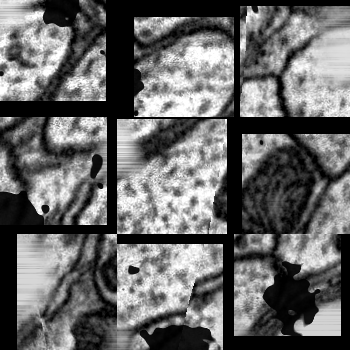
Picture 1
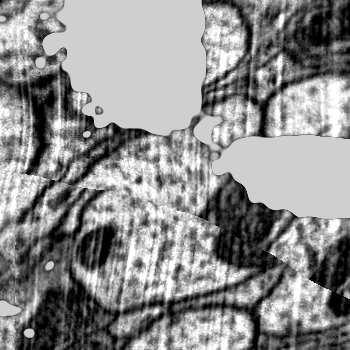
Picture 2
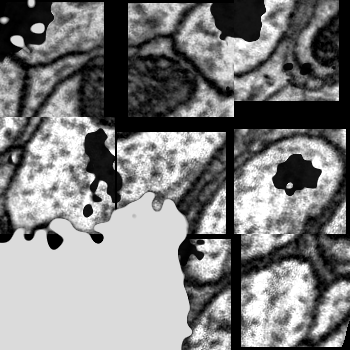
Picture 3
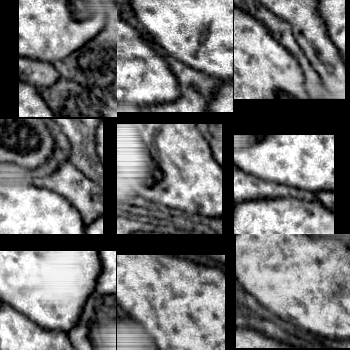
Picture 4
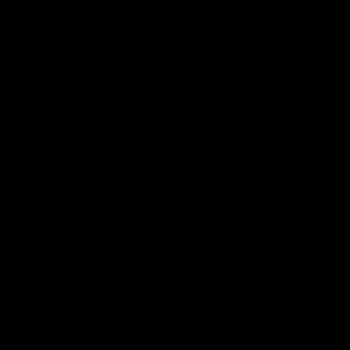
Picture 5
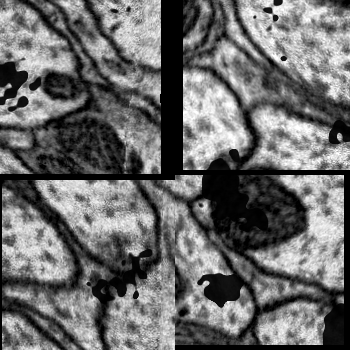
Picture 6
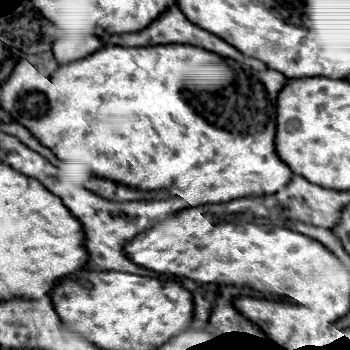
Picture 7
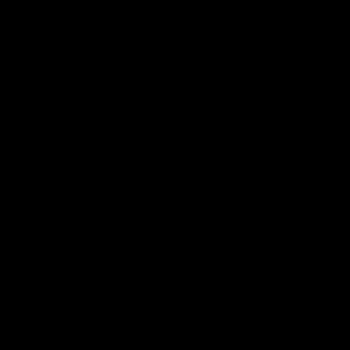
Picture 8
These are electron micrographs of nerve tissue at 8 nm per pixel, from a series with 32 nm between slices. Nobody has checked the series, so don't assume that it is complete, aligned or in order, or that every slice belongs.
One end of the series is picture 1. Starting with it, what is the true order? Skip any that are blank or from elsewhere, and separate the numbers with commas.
1, 2, 4, 3, 6, 7

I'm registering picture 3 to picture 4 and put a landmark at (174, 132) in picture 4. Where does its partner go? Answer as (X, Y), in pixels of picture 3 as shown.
(133, 23)

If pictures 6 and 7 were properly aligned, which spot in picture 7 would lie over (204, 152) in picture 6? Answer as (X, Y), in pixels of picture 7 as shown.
(311, 121)

